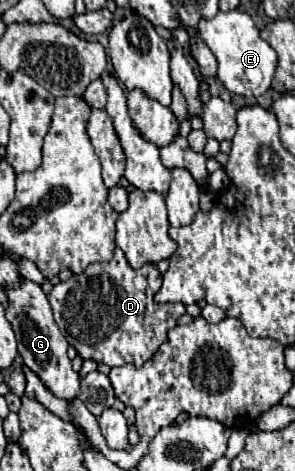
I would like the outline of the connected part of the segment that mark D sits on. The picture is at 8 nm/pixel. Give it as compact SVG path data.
M116 248L110 264L90 264L84 274L56 284L48 300L60 332L82 358L112 368L124 364L142 366L166 340L166 332L176 326L176 320L186 314L182 304L154 302L154 294L160 286L162 276L154 264L134 270L124 252Z

